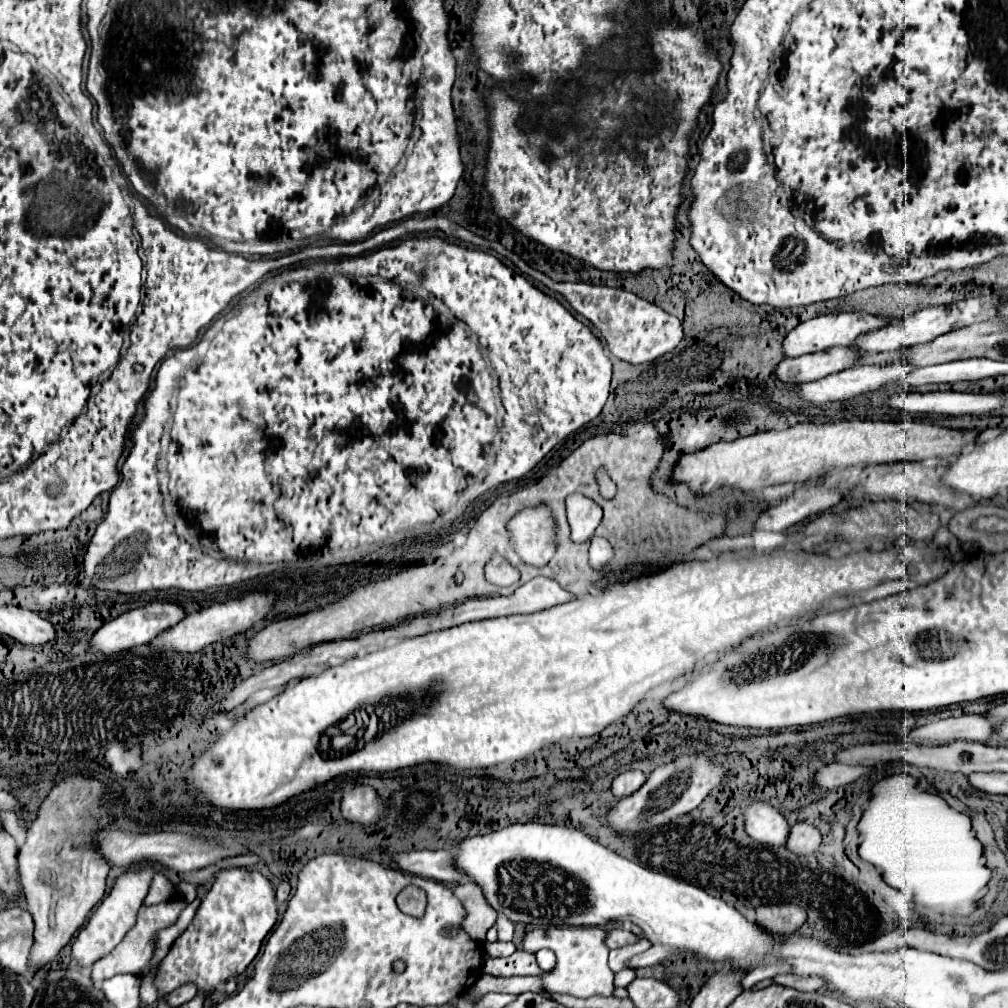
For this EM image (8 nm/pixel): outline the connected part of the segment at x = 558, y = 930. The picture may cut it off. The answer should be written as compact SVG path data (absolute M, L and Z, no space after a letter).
M550 926L528 930L522 938L522 948L530 954L540 948L550 948L556 954L556 966L550 972L540 974L542 986L552 994L570 994L576 998L590 996L614 996L614 972L608 968L608 948L604 936L608 930L592 926Z

